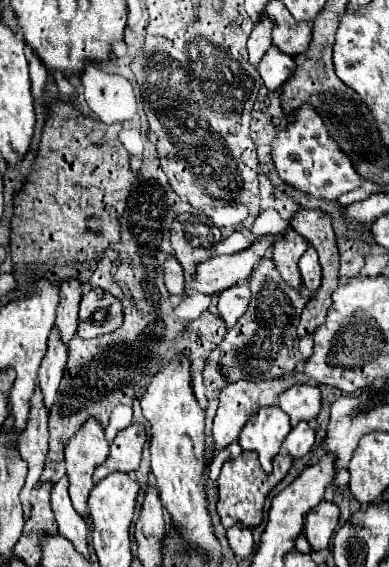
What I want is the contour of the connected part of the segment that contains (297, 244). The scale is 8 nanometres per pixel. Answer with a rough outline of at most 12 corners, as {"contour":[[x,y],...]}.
{"contour":[[293,229],[275,243],[273,263],[291,289],[301,281],[297,263],[307,241]]}

